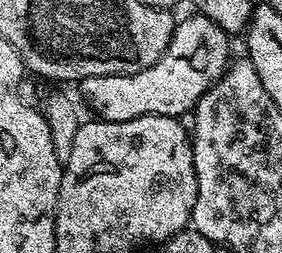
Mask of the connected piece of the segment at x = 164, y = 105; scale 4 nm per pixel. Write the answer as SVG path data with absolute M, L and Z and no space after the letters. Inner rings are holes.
M193 16L175 24L170 46L152 67L128 75L96 75L80 82L83 99L101 120L124 121L152 115L181 118L221 79L232 61L231 38L212 19Z

